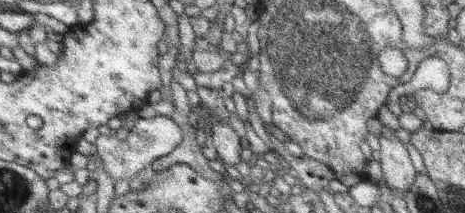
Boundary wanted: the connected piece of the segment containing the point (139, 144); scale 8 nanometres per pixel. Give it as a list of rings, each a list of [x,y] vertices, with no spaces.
[[[157,113],[153,118],[137,118],[127,140],[119,139],[113,133],[101,134],[96,141],[97,152],[103,159],[104,169],[114,178],[115,183],[122,179],[131,181],[156,159],[171,154],[180,145],[181,139],[184,139],[183,132],[181,125],[175,123],[172,117]]]

